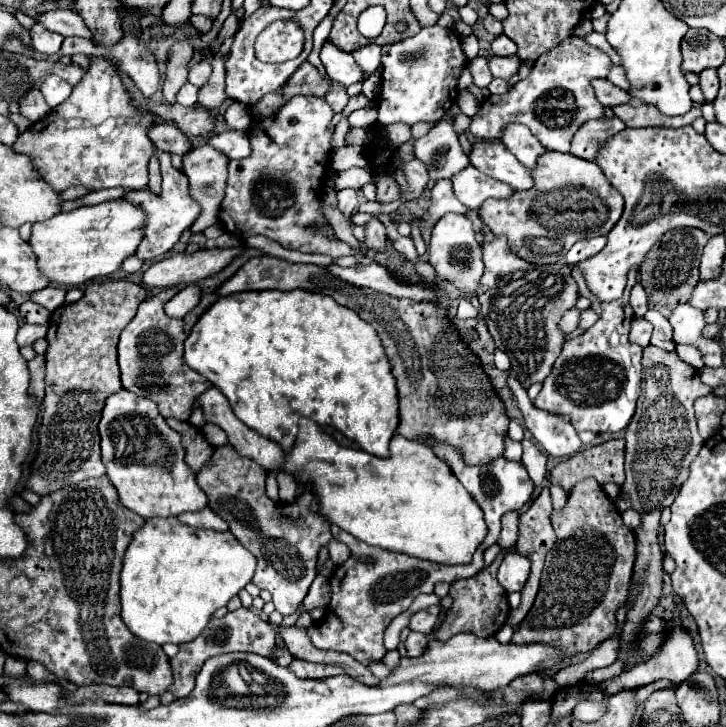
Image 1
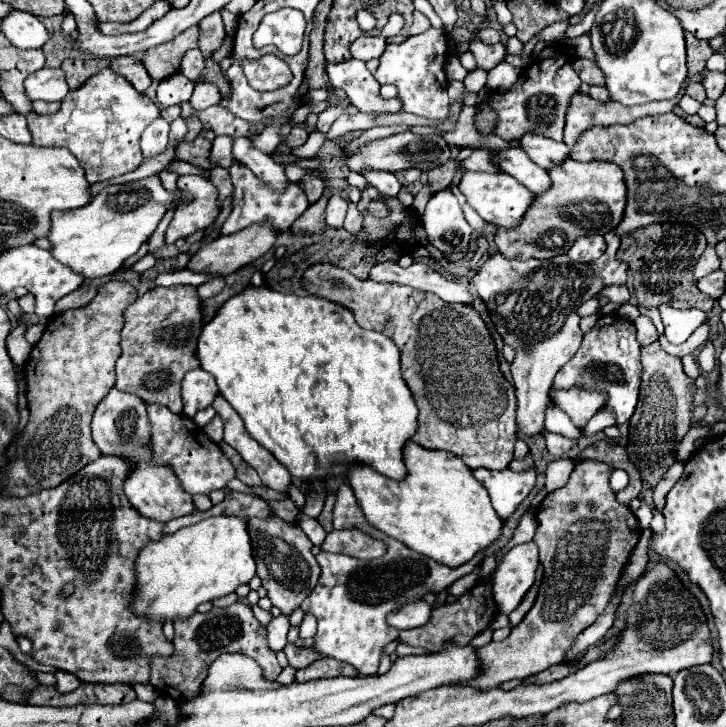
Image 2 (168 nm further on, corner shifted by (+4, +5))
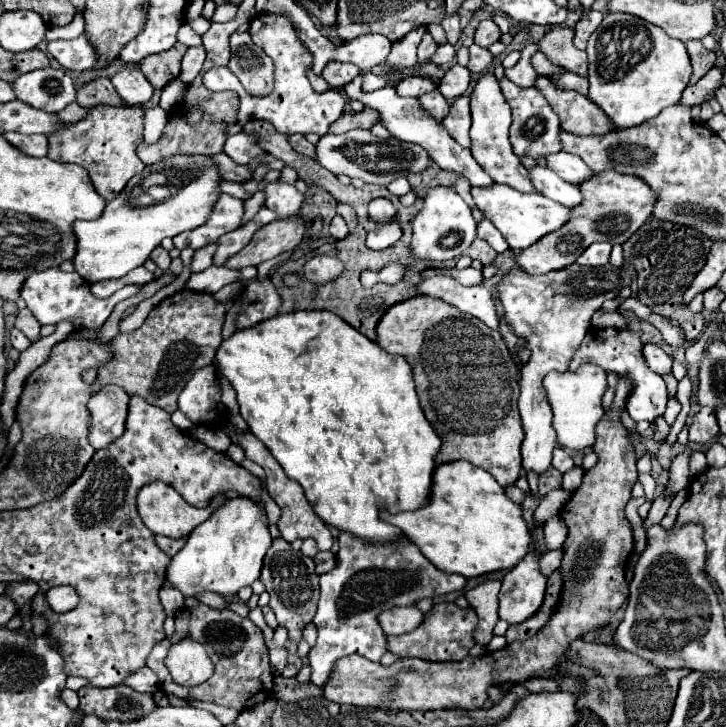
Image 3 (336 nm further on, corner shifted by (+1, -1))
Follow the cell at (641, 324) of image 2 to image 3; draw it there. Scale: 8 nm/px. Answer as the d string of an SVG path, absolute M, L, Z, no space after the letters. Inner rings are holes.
M647 344L643 348L643 356L645 356L645 362L647 366L659 374L659 376L665 376L665 374L671 374L671 366L673 366L673 358L667 356L663 352L663 348L655 346L655 344Z

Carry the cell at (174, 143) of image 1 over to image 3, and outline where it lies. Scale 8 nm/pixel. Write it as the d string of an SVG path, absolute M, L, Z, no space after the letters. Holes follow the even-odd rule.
M223 152L217 154L217 156L213 156L213 160L217 162L217 166L219 166L221 174L223 174L223 180L243 184L243 182L247 182L247 180L253 178L253 170L249 166L241 166L241 164L231 162L231 158L227 154L223 154Z

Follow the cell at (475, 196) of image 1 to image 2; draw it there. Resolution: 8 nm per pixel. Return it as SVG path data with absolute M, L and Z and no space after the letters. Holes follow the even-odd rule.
M466 172L462 176L462 180L458 182L458 188L466 196L466 202L486 222L492 222L496 226L506 226L506 228L512 228L512 226L516 226L520 222L520 216L524 216L528 204L532 202L532 196L534 196L518 180L514 180L512 176L502 174L502 172L496 172L496 174L490 174L490 172Z

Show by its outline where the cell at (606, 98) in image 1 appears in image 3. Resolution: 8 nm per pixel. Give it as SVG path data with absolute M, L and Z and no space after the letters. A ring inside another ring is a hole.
M555 26L539 40L537 46L555 66L561 66L563 70L575 72L579 76L587 76L587 54L575 48L573 38L575 28Z

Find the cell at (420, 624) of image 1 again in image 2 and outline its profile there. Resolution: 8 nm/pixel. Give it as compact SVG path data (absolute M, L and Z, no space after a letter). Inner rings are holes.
M418 600L418 602L410 602L410 604L404 604L402 608L394 610L388 614L388 624L398 628L398 630L412 630L412 628L420 628L428 622L430 618L430 604L426 604L424 600Z

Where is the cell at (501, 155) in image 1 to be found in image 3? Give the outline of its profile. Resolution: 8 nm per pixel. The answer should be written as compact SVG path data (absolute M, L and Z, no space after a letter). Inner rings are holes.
M535 166L529 170L533 186L537 188L539 194L567 206L567 208L575 208L583 202L583 196L579 192L577 186L565 182L563 178L559 178L553 170L545 168L545 166Z

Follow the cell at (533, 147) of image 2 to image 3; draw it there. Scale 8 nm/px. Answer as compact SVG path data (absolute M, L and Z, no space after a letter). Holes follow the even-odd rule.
M551 154L551 158L547 158L547 168L551 168L555 174L559 174L563 180L571 182L571 184L581 184L589 178L593 178L593 170L587 168L587 164L573 154Z

